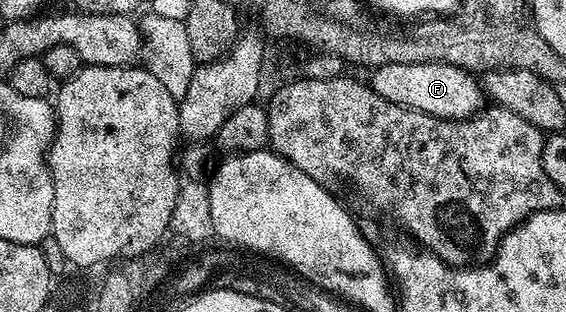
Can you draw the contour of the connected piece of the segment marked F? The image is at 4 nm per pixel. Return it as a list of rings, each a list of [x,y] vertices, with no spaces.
[[[434,62],[418,64],[383,64],[371,72],[370,86],[378,97],[386,97],[399,107],[421,111],[439,119],[472,117],[485,106],[486,92],[481,80],[454,64]]]

